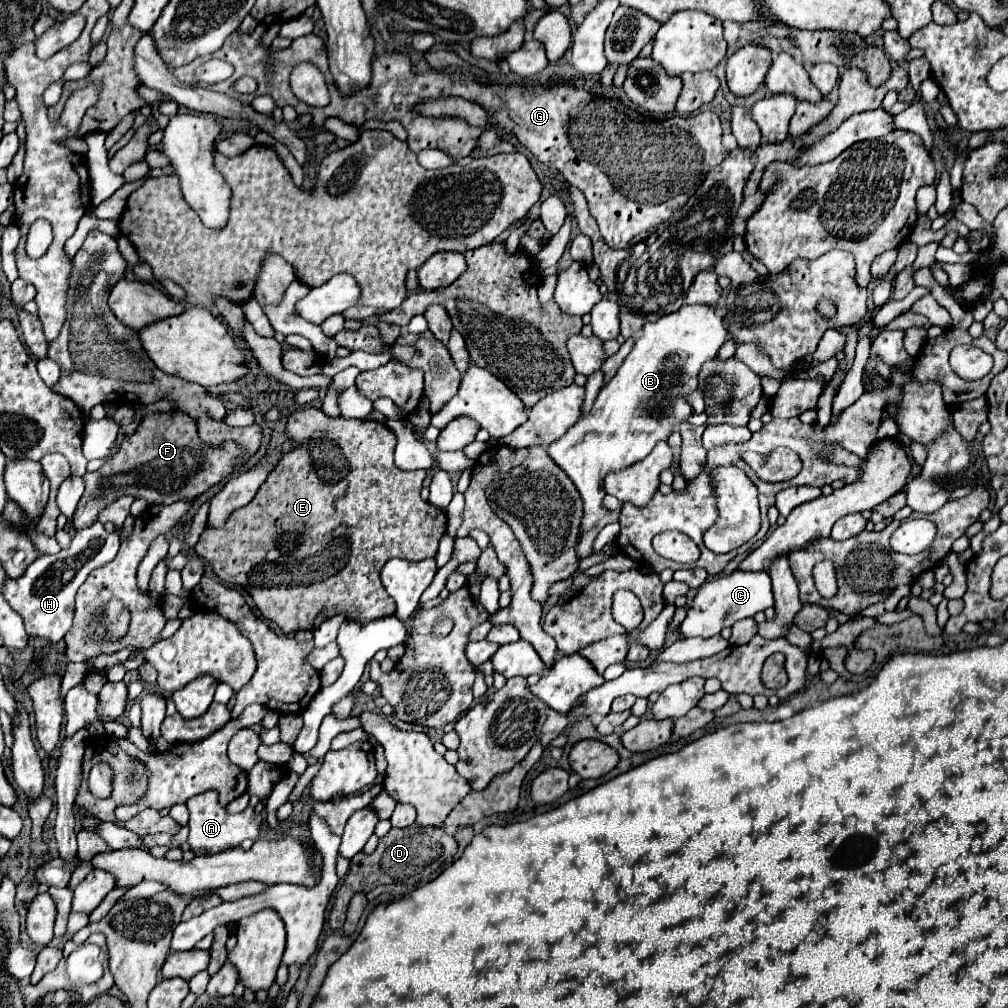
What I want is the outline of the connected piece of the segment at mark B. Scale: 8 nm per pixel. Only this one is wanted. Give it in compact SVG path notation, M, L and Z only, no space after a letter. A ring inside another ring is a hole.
M682 305L678 311L654 323L646 323L614 379L598 393L590 413L580 417L558 441L548 445L548 455L572 479L584 499L582 533L576 547L580 559L592 553L598 531L618 521L618 513L602 507L606 495L602 491L602 479L610 471L644 459L654 449L654 443L666 441L672 429L692 415L684 397L698 389L700 367L716 357L726 335L728 331L722 325L722 317L716 315L714 305Z

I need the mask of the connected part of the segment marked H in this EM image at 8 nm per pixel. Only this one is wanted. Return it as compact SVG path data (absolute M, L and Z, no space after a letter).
M94 521L86 529L78 529L66 549L58 555L44 555L36 559L20 579L6 579L6 601L10 607L24 619L26 633L46 637L52 643L60 641L66 631L72 627L74 619L74 595L78 587L86 581L86 577L110 563L118 552L120 535L108 533L102 523Z

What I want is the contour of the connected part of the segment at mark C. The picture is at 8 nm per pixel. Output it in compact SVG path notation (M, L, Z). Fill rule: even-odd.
M730 571L714 581L706 581L694 601L692 607L686 613L686 619L680 625L680 633L684 637L712 637L718 635L724 627L732 627L736 621L754 617L758 611L766 611L768 607L774 607L774 597L772 597L772 585L770 585L770 575L768 571Z

